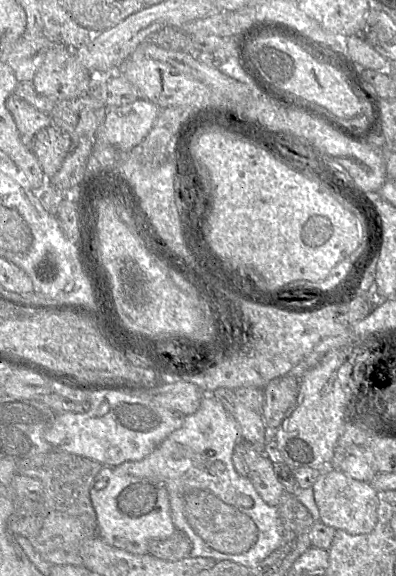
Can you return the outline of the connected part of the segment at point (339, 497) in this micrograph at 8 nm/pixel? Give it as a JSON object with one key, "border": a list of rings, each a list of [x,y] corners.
{"border":[[[324,469],[312,486],[320,522],[350,534],[371,532],[377,522],[378,492],[367,482],[355,480],[341,470]]]}

